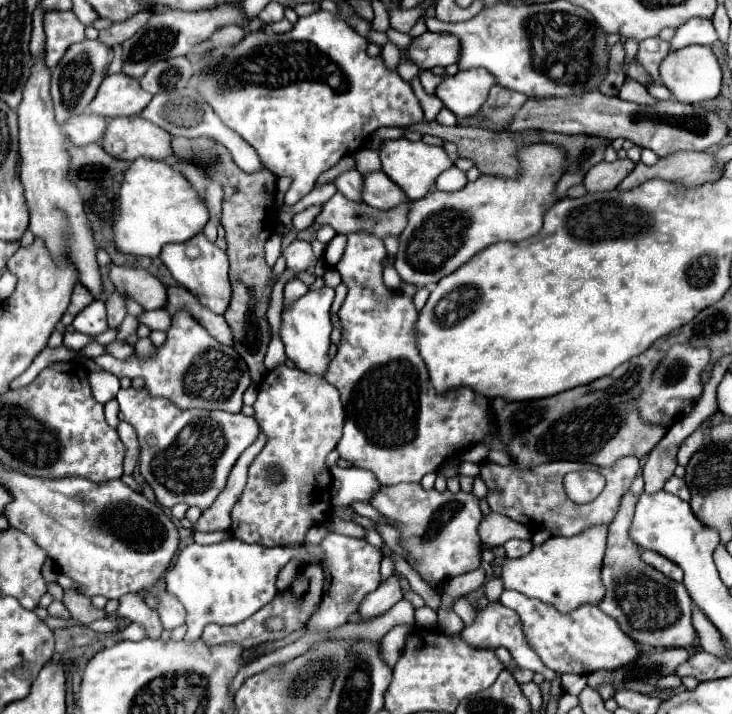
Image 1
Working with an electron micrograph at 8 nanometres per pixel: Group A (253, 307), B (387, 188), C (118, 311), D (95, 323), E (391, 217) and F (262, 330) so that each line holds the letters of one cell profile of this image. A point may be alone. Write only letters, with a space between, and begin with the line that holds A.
A F
B
C
D
E

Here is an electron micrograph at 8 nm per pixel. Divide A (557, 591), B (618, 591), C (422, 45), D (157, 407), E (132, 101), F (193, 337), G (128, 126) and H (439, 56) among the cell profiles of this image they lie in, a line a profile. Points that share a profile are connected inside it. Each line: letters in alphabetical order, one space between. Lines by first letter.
A
B
C H
D
E
F
G

